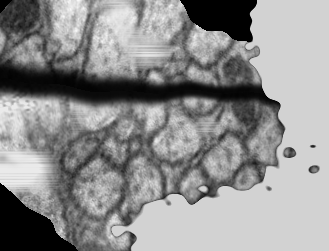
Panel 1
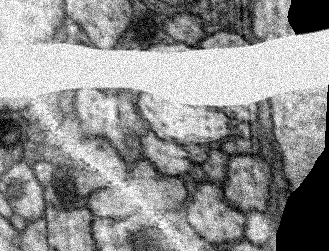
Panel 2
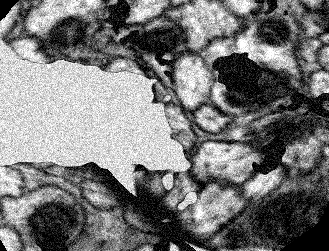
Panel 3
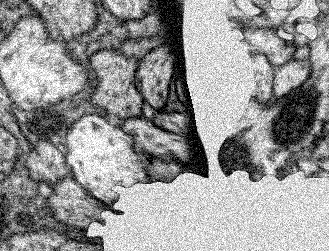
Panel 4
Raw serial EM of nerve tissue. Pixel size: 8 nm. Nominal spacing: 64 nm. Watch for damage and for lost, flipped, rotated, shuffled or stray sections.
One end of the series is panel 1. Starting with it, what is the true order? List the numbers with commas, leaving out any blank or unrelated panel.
1, 4, 2, 3

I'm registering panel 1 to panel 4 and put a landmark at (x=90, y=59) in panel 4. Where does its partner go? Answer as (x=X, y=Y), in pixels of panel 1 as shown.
(x=147, y=73)

